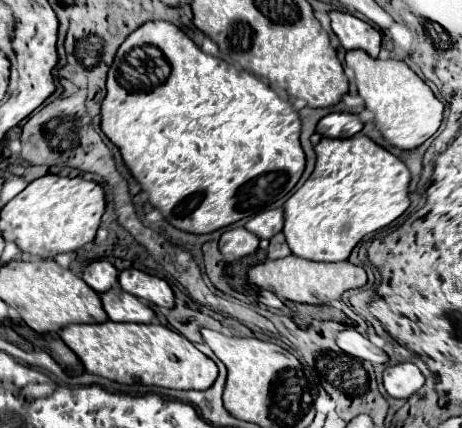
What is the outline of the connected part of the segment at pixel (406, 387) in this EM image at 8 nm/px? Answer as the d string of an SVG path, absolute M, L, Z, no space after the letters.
M399 363L387 367L383 373L383 385L391 397L409 399L415 391L419 391L425 383L423 373L415 363Z

